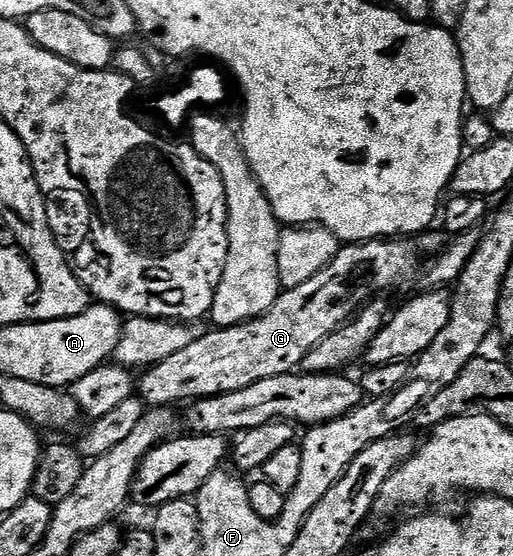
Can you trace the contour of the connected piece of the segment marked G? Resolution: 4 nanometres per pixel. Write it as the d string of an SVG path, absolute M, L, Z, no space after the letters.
M432 229L419 234L415 239L413 238L383 238L379 241L365 241L348 243L341 246L338 255L331 261L318 275L314 275L312 279L307 283L302 283L302 286L283 290L280 297L273 303L270 311L264 313L263 316L257 317L256 319L248 322L244 322L240 325L232 325L230 328L221 329L219 327L207 330L199 339L195 340L194 343L190 343L189 347L185 350L178 351L177 354L172 355L169 359L163 360L162 363L152 366L147 370L141 377L143 377L141 383L138 383L138 395L147 406L151 408L167 408L178 405L178 402L184 401L188 403L193 400L200 400L203 397L216 397L218 394L229 394L230 391L242 390L243 387L248 387L251 383L256 383L260 379L273 378L274 375L284 375L291 372L295 372L305 355L311 351L314 346L322 341L326 335L330 335L336 329L340 329L345 322L351 320L351 317L363 306L368 300L371 300L374 296L382 295L384 291L394 289L406 281L410 280L415 271L416 265L420 259L420 254L429 255L429 257L435 256L440 253L446 245L446 237L443 232Z

